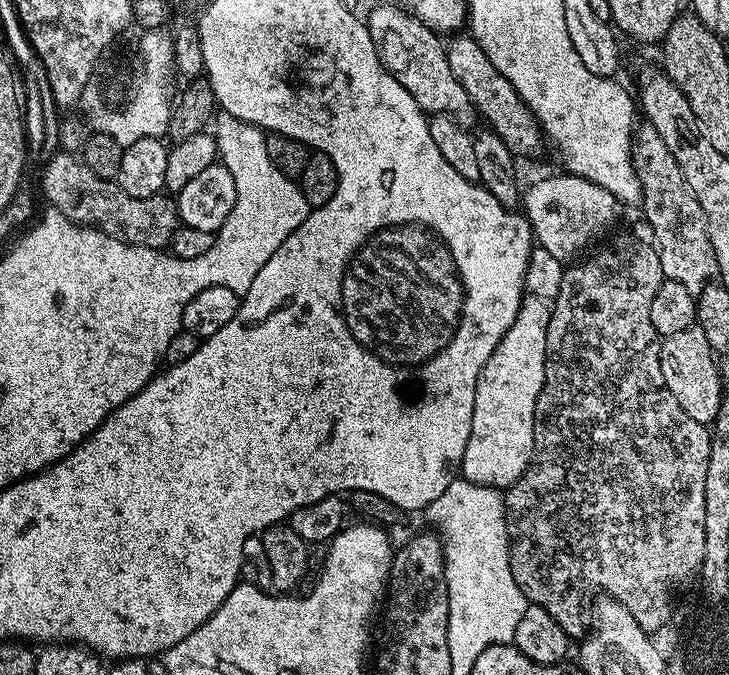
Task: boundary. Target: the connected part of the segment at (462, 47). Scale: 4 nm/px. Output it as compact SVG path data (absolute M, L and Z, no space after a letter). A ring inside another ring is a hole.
M456 34L447 41L444 53L450 62L454 78L462 82L462 90L466 90L473 109L488 119L487 127L496 132L517 157L534 155L540 148L540 140L542 141L540 123L533 112L524 105L514 86L510 86L510 82L506 82L502 74L498 74L494 62L486 58L482 46L478 46L478 42L470 34Z

